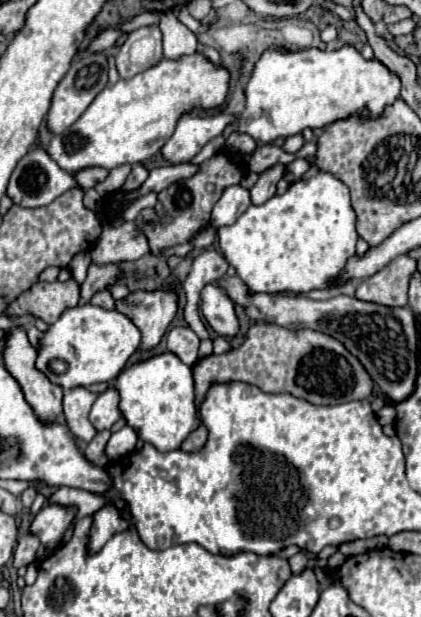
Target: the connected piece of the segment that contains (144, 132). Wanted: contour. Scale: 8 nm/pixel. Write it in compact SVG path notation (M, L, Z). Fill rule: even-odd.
M202 54L166 60L130 80L108 84L88 106L88 110L62 134L54 134L44 148L46 154L66 172L76 174L84 168L116 168L152 158L158 148L174 134L174 120L182 108L218 108L228 96L228 70L208 62Z

